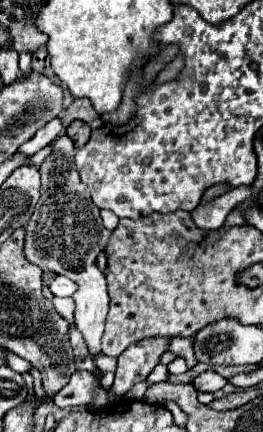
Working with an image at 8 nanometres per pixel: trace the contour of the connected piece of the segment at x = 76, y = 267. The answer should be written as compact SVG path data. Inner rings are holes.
M62 135L56 139L52 153L40 165L42 189L40 203L36 205L28 225L26 225L26 257L34 261L40 269L50 269L60 275L76 281L78 291L72 295L76 303L74 321L76 329L84 335L90 357L98 357L102 353L100 339L104 333L104 321L108 313L108 293L106 293L106 277L94 265L98 253L104 251L110 231L104 227L100 219L100 209L94 205L88 187L80 181L76 165L74 165L74 145Z

